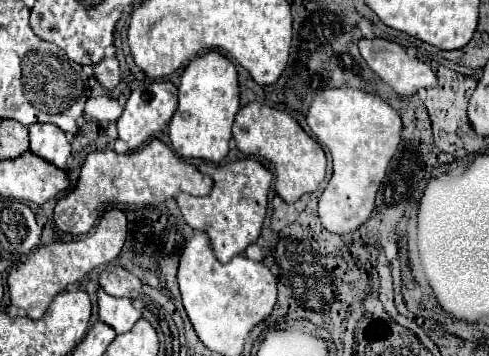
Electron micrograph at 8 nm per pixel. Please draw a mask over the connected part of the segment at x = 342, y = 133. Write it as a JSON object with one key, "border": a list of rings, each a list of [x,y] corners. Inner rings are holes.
{"border":[[[327,89],[311,103],[307,125],[321,145],[331,151],[333,177],[319,197],[319,219],[331,233],[353,233],[375,209],[375,197],[387,165],[401,145],[401,115],[379,95],[361,89]]]}

